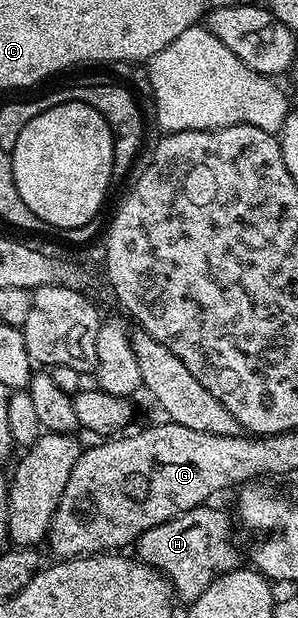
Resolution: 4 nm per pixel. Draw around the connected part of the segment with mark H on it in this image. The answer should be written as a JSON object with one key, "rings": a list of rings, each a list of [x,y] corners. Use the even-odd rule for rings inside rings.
{"rings":[[[200,506],[189,510],[180,516],[174,516],[169,522],[161,522],[161,526],[153,526],[153,530],[145,530],[141,538],[135,541],[133,552],[138,559],[156,568],[162,576],[167,578],[171,584],[174,595],[179,596],[184,602],[190,602],[201,598],[205,586],[209,586],[218,576],[226,572],[232,572],[234,568],[240,567],[239,552],[231,541],[231,520],[219,508],[212,506]]]}

